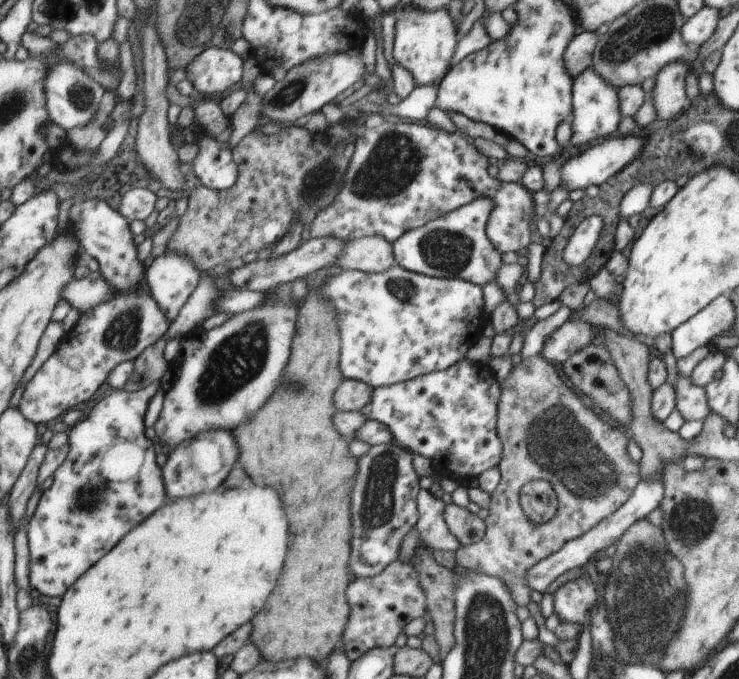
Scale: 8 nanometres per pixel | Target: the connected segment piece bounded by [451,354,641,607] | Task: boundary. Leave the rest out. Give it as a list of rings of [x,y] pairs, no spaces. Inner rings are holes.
[[[539,354],[523,358],[502,382],[502,398],[498,404],[498,438],[502,442],[502,458],[498,464],[501,479],[491,493],[489,516],[484,520],[487,522],[487,532],[476,544],[461,546],[456,551],[457,564],[451,571],[454,578],[456,574],[464,574],[470,569],[494,576],[508,586],[510,598],[517,607],[527,607],[532,592],[532,588],[526,584],[528,570],[541,559],[558,552],[568,541],[588,532],[602,519],[614,515],[631,498],[641,481],[640,466],[630,460],[626,448],[622,446],[632,438],[618,430],[618,426],[614,428],[604,422],[590,407],[586,408],[582,400],[560,382],[554,366]],[[532,480],[548,480],[558,496],[556,515],[548,522],[532,521],[521,511],[519,491]]]

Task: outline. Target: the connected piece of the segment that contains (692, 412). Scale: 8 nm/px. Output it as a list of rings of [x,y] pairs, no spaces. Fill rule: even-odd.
[[[677,374],[677,383],[674,386],[676,393],[675,408],[682,414],[684,420],[705,420],[711,414],[710,403],[704,388],[692,384],[692,376],[684,378]]]

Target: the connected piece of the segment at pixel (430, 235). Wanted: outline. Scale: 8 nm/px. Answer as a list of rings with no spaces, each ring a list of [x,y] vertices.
[[[479,198],[470,204],[431,220],[395,240],[395,262],[410,272],[440,278],[462,279],[486,286],[502,267],[502,253],[488,240],[488,219],[494,208],[490,198]]]

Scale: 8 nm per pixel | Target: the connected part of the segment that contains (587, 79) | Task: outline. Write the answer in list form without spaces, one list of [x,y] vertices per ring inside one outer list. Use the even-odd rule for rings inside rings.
[[[588,66],[580,76],[574,80],[574,114],[570,117],[572,124],[572,146],[582,146],[606,136],[612,136],[618,130],[620,122],[620,98],[619,89],[614,88],[600,72],[594,72],[592,66]]]

